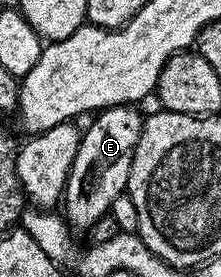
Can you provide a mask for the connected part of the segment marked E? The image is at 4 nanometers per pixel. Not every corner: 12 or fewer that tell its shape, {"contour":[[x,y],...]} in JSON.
{"contour":[[104,109],[82,130],[62,204],[90,230],[126,190],[144,114]]}

